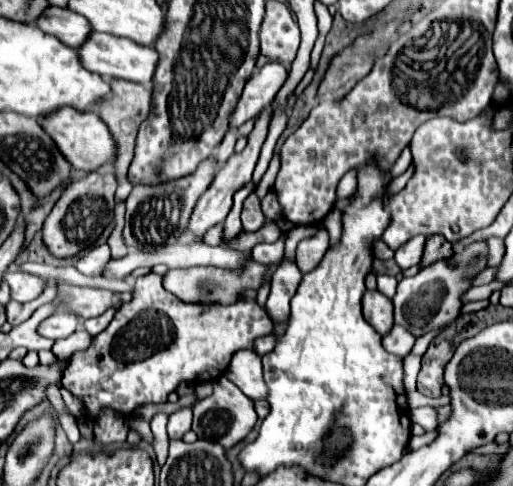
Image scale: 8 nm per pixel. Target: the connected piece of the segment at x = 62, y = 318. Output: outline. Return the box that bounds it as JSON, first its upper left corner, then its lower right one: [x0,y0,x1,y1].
[37,312,79,340]

